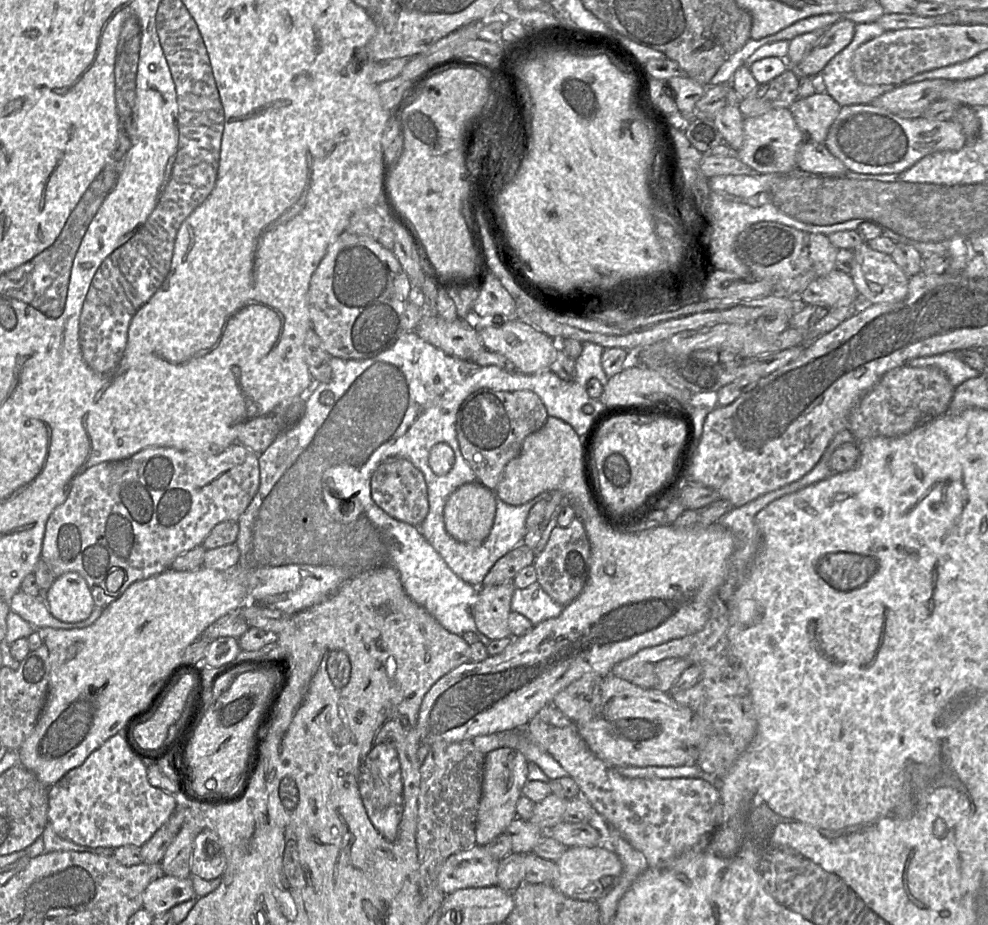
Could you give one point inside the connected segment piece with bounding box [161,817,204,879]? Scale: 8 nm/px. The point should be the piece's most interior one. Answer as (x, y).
(176, 862)

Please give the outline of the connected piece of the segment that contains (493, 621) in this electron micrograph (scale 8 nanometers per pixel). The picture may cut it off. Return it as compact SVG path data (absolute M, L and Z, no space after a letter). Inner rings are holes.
M513 580L501 585L477 588L479 599L472 607L477 628L491 640L510 637L508 619L516 590Z

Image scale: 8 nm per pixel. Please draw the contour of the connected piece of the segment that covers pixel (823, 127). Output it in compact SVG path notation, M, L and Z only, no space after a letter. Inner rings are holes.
M816 91L809 97L798 98L789 109L802 133L803 142L824 143L840 108L825 91Z

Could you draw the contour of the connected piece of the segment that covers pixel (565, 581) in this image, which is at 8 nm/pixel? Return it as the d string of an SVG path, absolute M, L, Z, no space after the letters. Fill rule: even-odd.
M575 517L568 527L554 528L533 565L537 582L556 603L565 607L574 601L584 590L590 574L590 544L582 521Z

